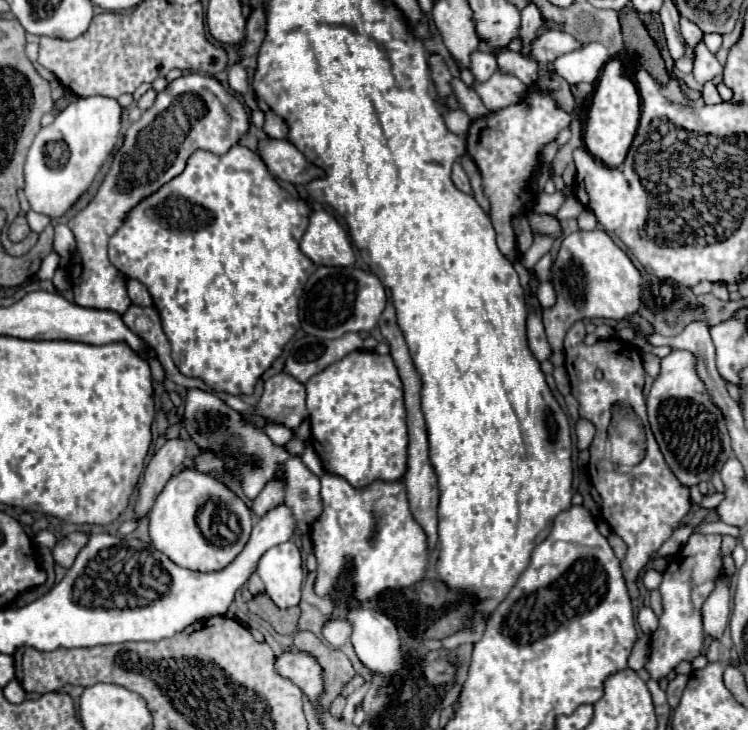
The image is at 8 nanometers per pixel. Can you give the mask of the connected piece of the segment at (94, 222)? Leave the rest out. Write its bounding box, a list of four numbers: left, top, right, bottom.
[68,74,250,316]

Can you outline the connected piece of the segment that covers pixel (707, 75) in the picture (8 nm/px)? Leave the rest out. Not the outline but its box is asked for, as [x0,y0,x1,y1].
[694,40,722,84]

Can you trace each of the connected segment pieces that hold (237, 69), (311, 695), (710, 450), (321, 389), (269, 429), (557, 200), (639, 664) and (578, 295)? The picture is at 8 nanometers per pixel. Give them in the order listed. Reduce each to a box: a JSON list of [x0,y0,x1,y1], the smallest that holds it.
[[228,64,250,94],[274,650,326,712],[646,350,732,488],[306,350,406,486],[264,426,294,446],[534,192,566,216],[628,636,650,670],[542,230,642,366]]

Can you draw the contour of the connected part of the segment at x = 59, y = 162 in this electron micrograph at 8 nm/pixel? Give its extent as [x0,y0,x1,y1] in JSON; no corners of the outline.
[26,96,122,218]

